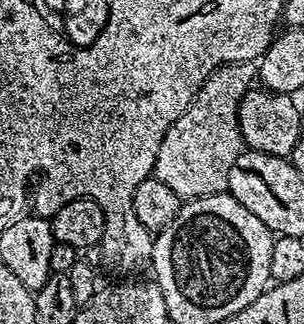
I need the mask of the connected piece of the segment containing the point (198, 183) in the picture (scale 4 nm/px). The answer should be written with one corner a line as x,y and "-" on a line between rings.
250,62
217,68
193,96
192,106
188,106
188,110
172,122
168,134
164,134
160,154
156,154
153,179
164,182
164,186
183,198
227,191
228,174
232,174
232,165
244,151
238,111
242,99
251,91
253,84
250,83
255,80
256,68

